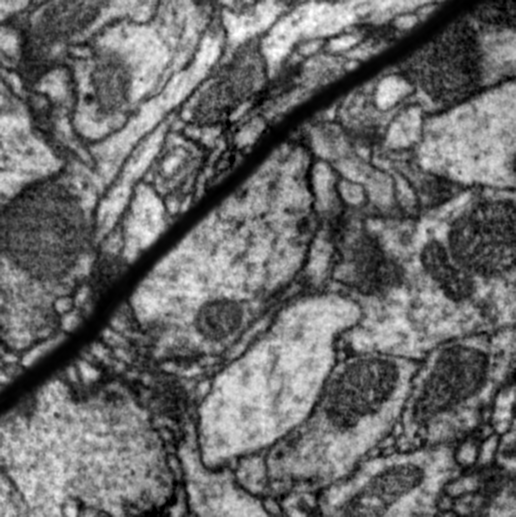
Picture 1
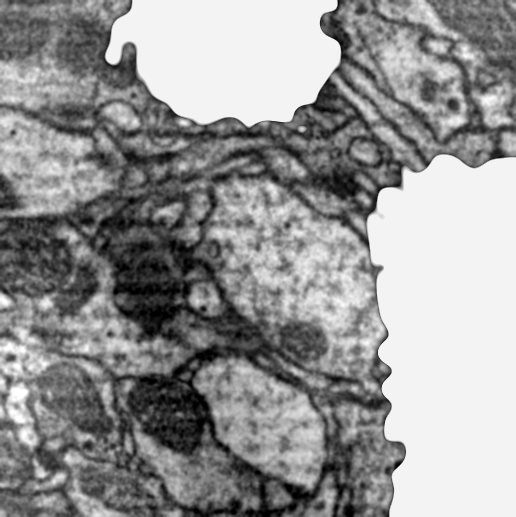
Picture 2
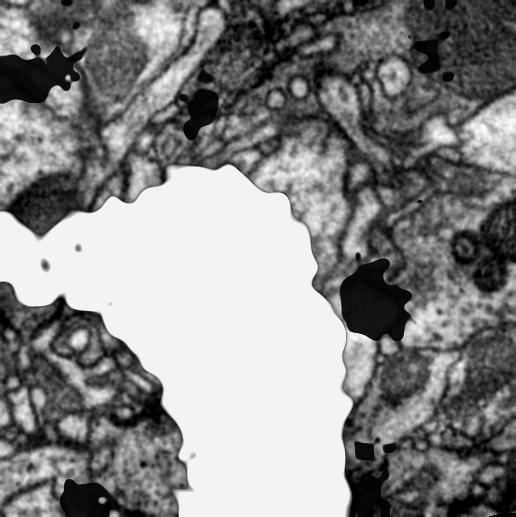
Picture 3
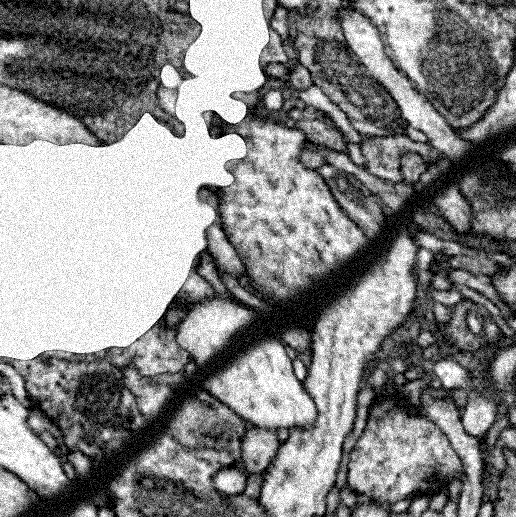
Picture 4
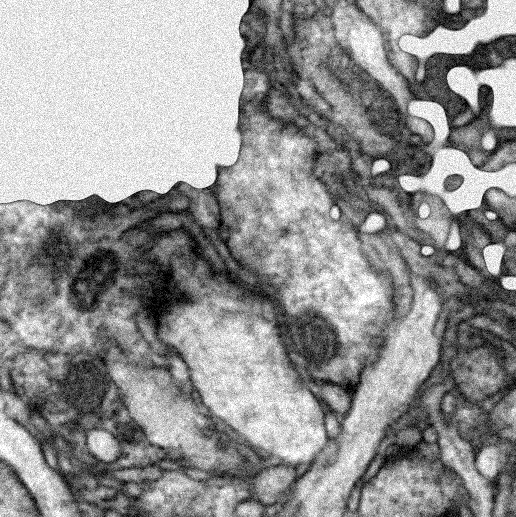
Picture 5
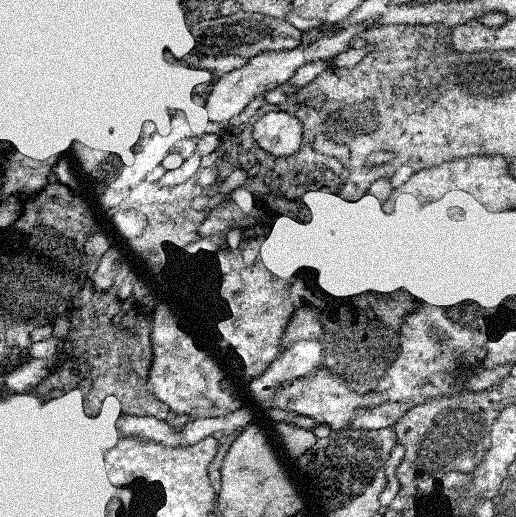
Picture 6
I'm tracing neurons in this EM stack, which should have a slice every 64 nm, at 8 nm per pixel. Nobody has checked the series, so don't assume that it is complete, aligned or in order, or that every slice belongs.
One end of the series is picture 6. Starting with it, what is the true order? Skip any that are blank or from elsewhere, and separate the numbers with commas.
6, 2, 1, 3, 4, 5

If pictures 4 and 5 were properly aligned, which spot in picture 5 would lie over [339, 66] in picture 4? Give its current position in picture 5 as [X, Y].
[342, 72]

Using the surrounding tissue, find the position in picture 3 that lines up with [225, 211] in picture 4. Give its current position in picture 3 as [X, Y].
[348, 195]

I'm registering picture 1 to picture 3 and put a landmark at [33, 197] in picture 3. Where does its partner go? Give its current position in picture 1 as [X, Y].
[28, 209]

